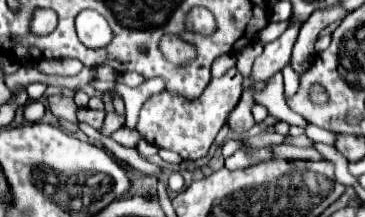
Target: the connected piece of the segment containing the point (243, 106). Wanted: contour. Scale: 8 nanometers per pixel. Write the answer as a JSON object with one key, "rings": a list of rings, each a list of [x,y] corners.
{"rings":[[[246,89],[238,101],[238,105],[234,107],[234,111],[230,113],[230,129],[236,131],[236,133],[242,133],[242,131],[248,131],[256,121],[252,117],[252,107],[256,105],[254,101],[254,93],[252,89]]]}

